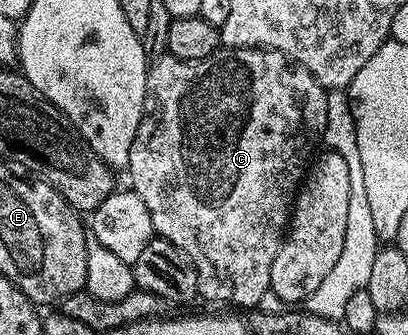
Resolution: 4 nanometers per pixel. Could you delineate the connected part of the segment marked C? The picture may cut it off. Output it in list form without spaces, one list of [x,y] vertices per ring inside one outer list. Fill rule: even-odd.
[[[219,48],[211,56],[203,56],[203,60],[179,60],[174,54],[166,52],[154,62],[157,63],[154,66],[152,63],[148,67],[145,110],[141,114],[141,123],[131,144],[131,156],[127,167],[129,178],[133,181],[130,182],[131,188],[141,197],[143,204],[147,204],[154,231],[171,244],[175,244],[192,260],[197,273],[197,292],[202,299],[205,297],[209,302],[230,302],[233,306],[260,307],[264,303],[261,301],[264,300],[265,294],[267,298],[270,293],[271,264],[275,264],[275,256],[287,233],[297,191],[307,173],[307,163],[314,153],[313,145],[322,141],[325,132],[326,87],[320,86],[315,76],[311,76],[311,72],[303,68],[303,64],[294,62],[278,50]]]

